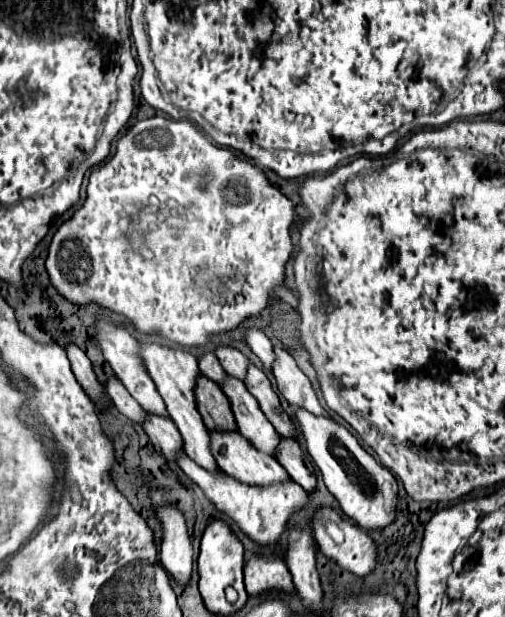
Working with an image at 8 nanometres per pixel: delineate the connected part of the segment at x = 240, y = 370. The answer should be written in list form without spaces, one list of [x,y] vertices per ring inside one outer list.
[[[217,345],[215,347],[215,355],[219,357],[223,369],[229,375],[233,375],[237,379],[243,379],[243,373],[247,371],[247,361],[249,361],[243,353],[239,353],[237,349],[233,349],[229,345]]]

